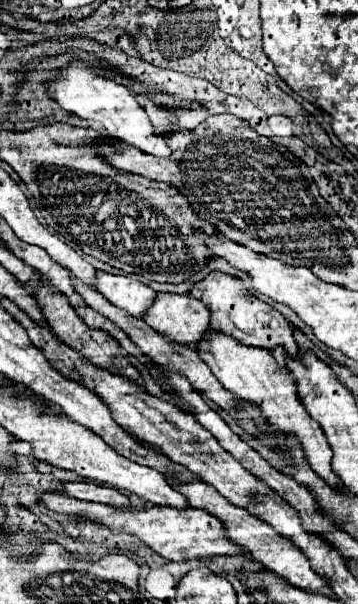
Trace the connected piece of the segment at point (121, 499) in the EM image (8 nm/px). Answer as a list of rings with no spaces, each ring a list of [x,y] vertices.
[[[68,482],[66,494],[72,498],[78,498],[78,500],[98,502],[98,504],[106,504],[106,506],[120,506],[120,508],[130,506],[128,496],[124,496],[120,490],[92,484],[92,482]]]

